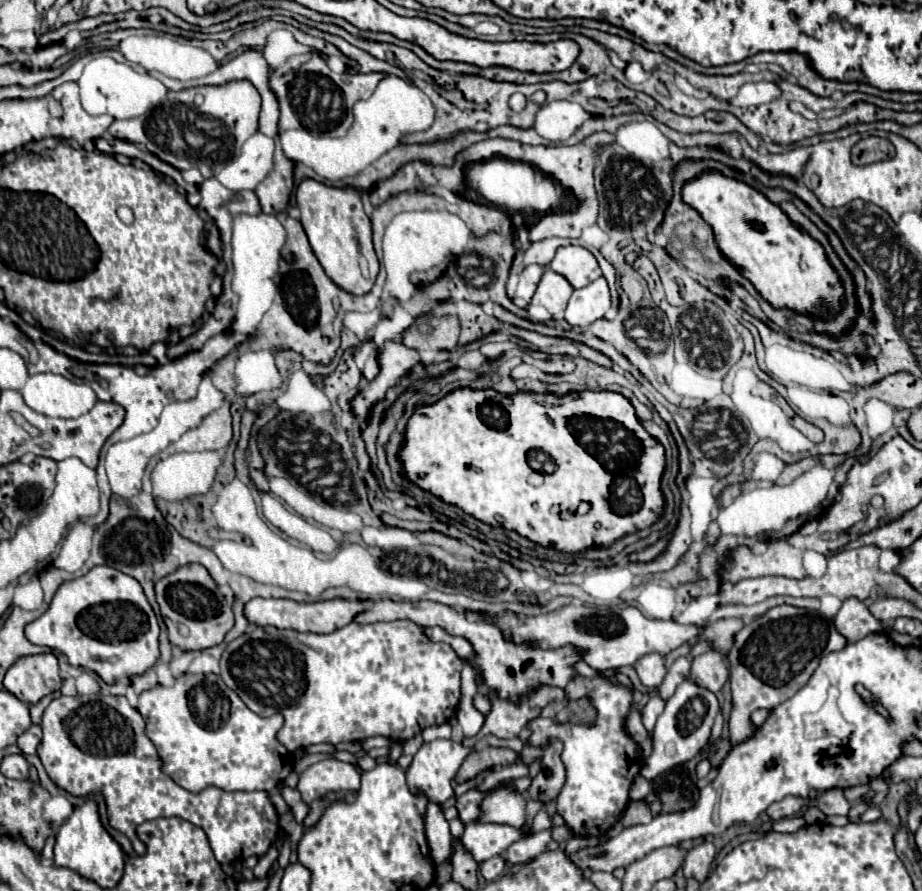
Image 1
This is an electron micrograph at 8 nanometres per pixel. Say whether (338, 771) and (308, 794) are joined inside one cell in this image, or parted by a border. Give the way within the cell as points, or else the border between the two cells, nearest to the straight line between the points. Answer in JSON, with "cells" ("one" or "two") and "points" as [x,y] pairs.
{"cells":"one","points":[[308,790]]}

